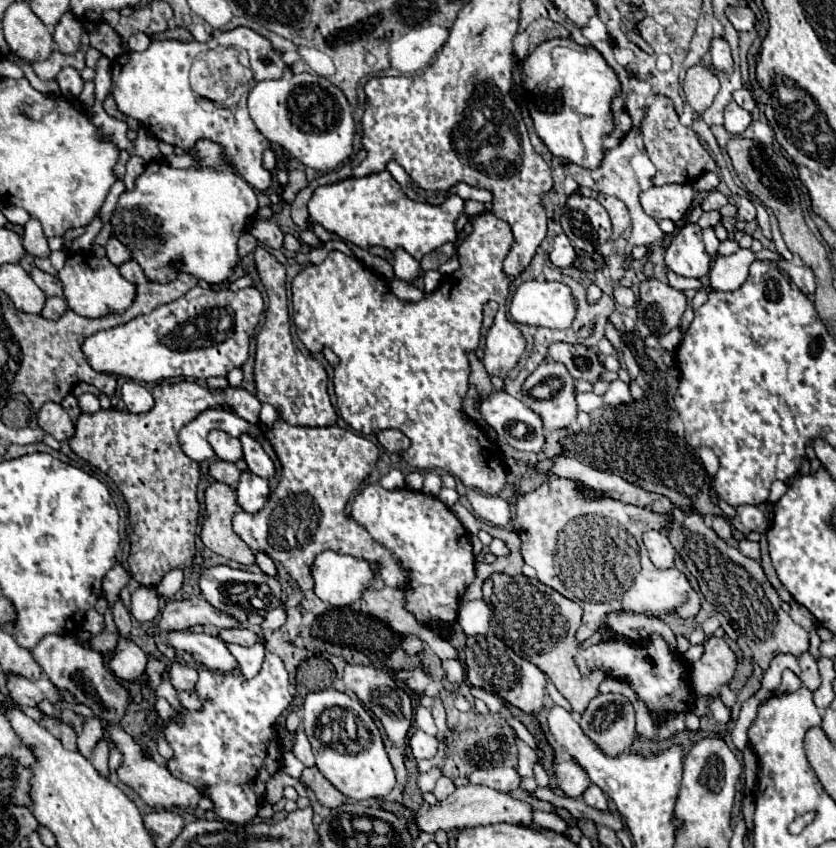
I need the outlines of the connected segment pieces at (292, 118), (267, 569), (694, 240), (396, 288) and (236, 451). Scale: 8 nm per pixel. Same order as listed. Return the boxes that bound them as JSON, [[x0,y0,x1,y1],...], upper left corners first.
[[248,73,354,171],[256,553,276,575],[666,223,710,277],[390,277,424,301],[208,431,242,463]]

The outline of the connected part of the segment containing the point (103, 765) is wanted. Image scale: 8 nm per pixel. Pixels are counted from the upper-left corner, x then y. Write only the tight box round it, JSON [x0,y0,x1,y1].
[90,741,110,777]

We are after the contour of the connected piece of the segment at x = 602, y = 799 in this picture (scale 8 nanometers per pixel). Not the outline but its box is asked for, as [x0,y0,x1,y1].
[582,783,608,811]

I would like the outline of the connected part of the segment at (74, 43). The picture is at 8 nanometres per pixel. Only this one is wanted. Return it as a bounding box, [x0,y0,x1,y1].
[54,13,82,53]

